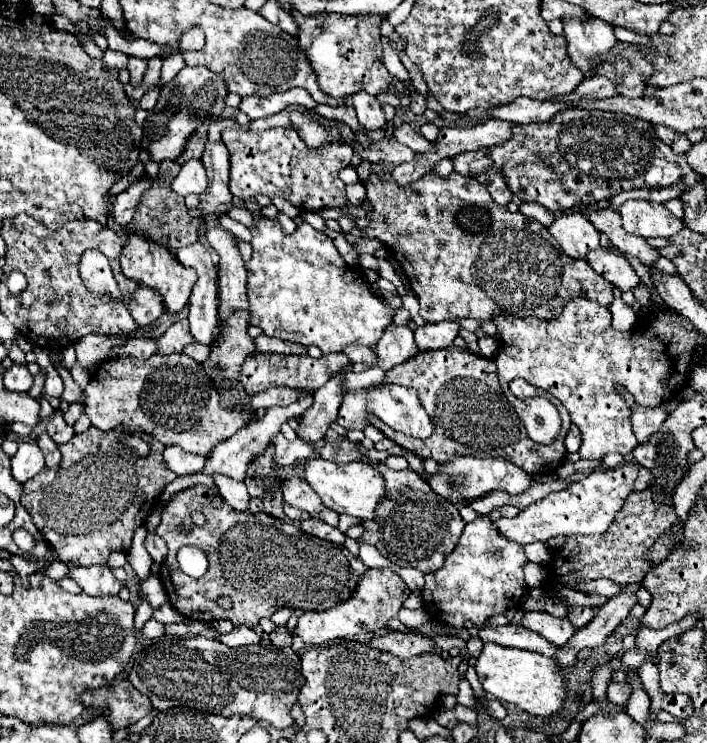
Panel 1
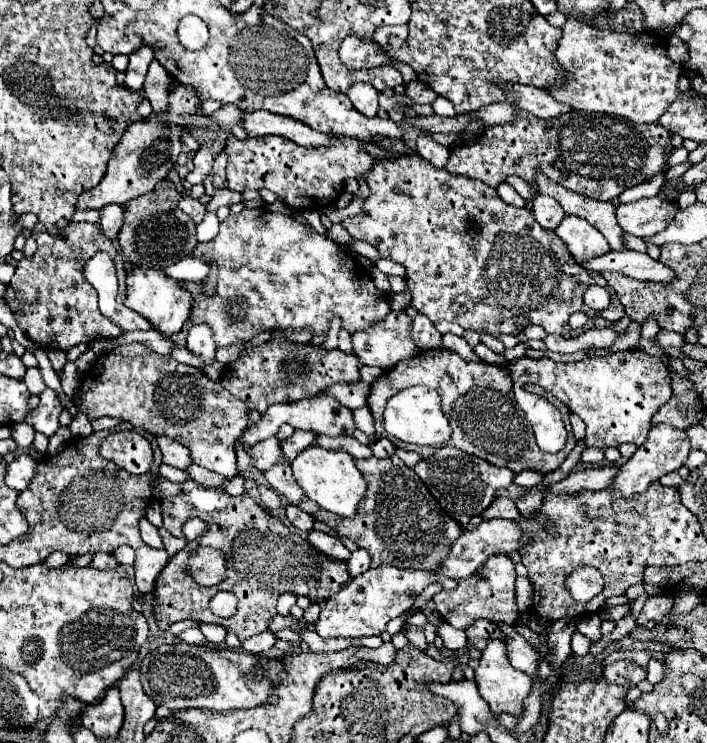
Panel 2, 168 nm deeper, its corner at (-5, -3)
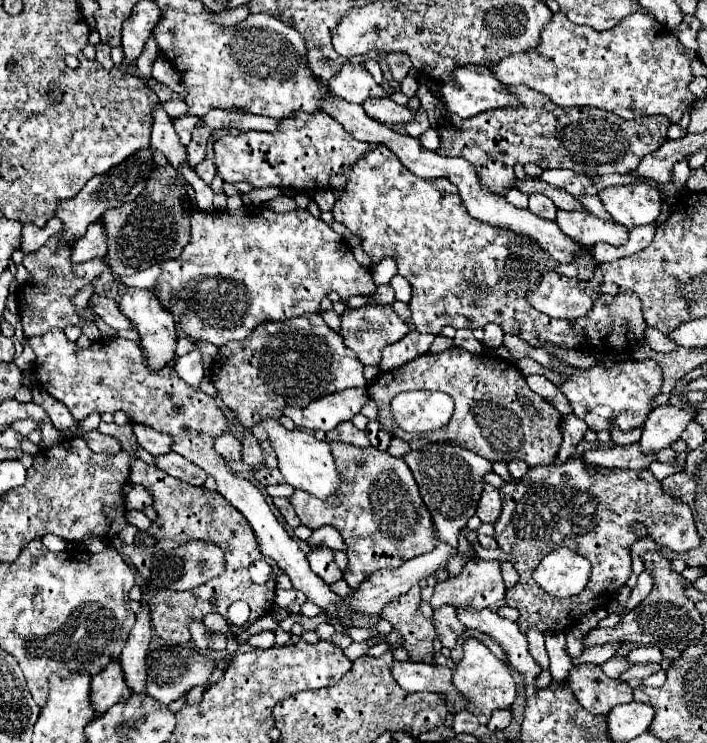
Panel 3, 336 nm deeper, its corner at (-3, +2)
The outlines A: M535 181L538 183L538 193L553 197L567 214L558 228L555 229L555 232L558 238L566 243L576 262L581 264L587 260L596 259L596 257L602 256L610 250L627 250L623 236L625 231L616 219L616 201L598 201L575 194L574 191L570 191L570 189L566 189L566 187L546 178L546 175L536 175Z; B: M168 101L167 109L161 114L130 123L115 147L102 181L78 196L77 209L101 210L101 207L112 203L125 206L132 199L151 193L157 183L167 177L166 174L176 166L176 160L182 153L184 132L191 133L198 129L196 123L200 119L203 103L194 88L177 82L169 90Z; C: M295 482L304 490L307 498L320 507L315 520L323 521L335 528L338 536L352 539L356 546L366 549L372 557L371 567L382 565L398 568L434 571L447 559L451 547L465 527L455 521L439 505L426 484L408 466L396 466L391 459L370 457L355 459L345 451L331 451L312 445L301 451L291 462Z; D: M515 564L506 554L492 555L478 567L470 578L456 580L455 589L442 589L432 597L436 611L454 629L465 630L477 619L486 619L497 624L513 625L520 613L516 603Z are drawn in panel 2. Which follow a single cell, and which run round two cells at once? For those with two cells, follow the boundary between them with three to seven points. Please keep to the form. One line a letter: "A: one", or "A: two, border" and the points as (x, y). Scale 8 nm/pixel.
A: two, border (567, 214), (577, 215), (589, 222), (602, 235), (611, 249)
B: one
C: two, border (355, 459), (354, 462), (366, 483), (365, 496), (355, 515), (340, 516), (320, 508)
D: one

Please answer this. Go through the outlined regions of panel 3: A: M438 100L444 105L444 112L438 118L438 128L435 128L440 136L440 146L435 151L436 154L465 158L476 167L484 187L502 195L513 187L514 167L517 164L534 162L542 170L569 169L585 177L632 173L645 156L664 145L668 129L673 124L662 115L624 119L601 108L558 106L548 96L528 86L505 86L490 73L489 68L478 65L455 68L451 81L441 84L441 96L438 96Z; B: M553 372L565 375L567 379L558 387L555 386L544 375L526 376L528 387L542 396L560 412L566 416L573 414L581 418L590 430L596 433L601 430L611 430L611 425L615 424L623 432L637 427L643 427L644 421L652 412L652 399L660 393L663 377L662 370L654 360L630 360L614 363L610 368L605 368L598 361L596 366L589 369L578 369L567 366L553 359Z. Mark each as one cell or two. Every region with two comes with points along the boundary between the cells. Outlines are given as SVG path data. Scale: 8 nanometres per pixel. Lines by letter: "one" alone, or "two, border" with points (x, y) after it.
A: two, border (506, 86), (518, 100), (517, 105), (486, 109), (469, 117), (450, 112), (442, 94)
B: two, border (559, 386), (561, 393), (567, 399), (573, 412)

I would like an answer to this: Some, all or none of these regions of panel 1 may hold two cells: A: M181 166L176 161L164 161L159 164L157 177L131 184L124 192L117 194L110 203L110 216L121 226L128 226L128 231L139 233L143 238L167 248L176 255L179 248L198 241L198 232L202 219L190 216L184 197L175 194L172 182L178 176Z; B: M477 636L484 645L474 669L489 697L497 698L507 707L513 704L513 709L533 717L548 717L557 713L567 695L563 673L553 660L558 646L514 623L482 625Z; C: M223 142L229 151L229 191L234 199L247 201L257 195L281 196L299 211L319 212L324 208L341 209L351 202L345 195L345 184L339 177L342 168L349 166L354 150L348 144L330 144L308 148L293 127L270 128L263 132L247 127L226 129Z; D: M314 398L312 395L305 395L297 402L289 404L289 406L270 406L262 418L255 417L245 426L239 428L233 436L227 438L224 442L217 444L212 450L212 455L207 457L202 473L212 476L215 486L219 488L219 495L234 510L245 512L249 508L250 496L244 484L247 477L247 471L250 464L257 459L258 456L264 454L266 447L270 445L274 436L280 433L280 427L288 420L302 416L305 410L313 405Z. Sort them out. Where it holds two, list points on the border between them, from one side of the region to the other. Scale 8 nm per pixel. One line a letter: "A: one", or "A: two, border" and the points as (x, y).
A: two, border (153, 179), (149, 187), (140, 196), (128, 225)
B: two, border (484, 643), (492, 641), (508, 647), (537, 651), (552, 659)
C: one
D: two, border (212, 476), (215, 473), (222, 473), (243, 481)

